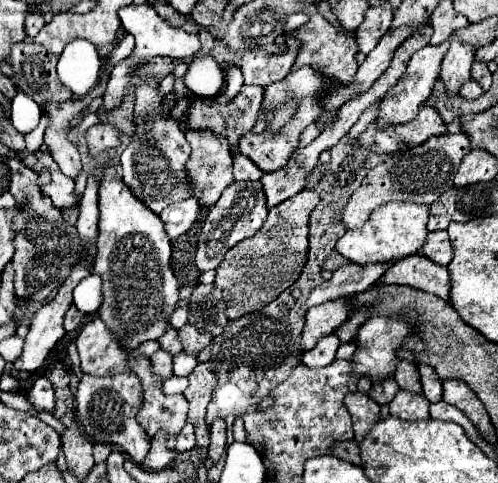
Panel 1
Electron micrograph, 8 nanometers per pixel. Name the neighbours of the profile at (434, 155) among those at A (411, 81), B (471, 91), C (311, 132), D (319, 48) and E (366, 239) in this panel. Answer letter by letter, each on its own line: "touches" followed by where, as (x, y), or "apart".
A: apart
B: apart
C: apart
D: apart
E: touches (388, 202)

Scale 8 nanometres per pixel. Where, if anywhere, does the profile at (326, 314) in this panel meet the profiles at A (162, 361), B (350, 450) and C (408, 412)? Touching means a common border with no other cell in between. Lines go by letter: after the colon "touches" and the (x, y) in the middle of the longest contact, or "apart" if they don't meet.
A: apart
B: apart
C: apart

